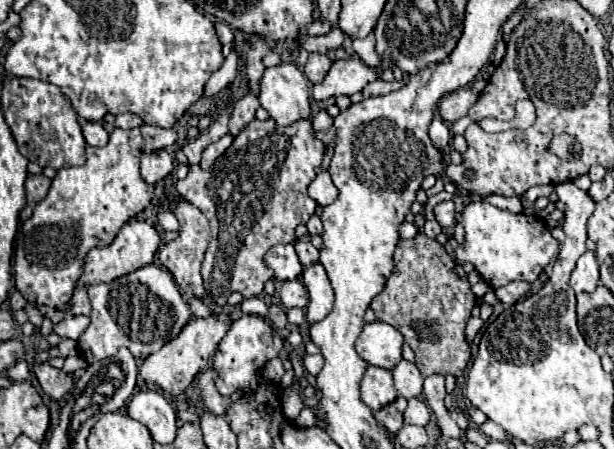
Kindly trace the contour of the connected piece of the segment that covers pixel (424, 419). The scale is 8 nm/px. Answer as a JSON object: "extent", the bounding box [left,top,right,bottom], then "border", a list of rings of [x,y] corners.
{"extent":[404,398,430,426],"border":[[[410,398],[408,400],[408,408],[404,412],[404,424],[418,424],[418,426],[426,426],[430,420],[430,410],[424,404],[424,400],[420,398]]]}

